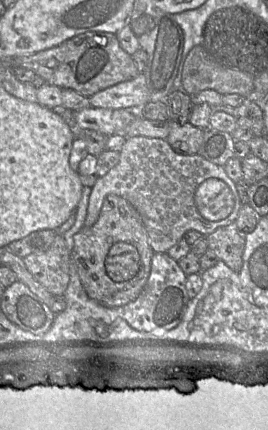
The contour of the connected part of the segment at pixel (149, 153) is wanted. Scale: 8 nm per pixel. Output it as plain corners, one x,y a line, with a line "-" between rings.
126,138
119,153
117,165
104,176
98,177
91,187
84,227
89,228
96,222
104,199
110,194
123,197
140,214
154,253
167,253
186,232
196,231
207,236
216,229
236,221
242,204
236,184
227,176
223,166
216,165
199,154
179,154
166,139
161,138

